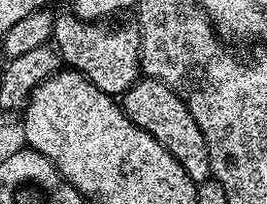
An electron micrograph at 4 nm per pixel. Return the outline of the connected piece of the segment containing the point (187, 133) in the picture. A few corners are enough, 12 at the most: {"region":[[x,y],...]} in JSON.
{"region":[[139,77],[122,111],[199,183],[212,177],[200,124],[168,84]]}

